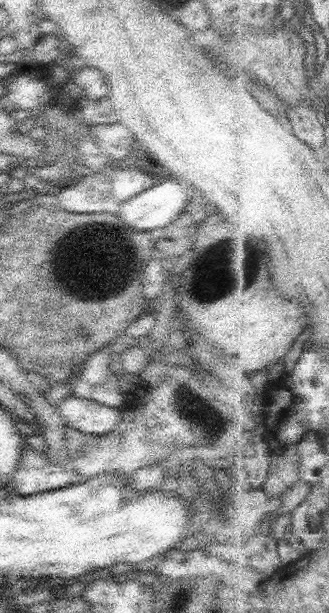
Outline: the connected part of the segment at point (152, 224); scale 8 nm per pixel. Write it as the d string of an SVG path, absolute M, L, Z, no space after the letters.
M169 178L125 202L121 206L121 218L135 230L163 230L181 216L189 200L189 188L183 188L177 180Z

